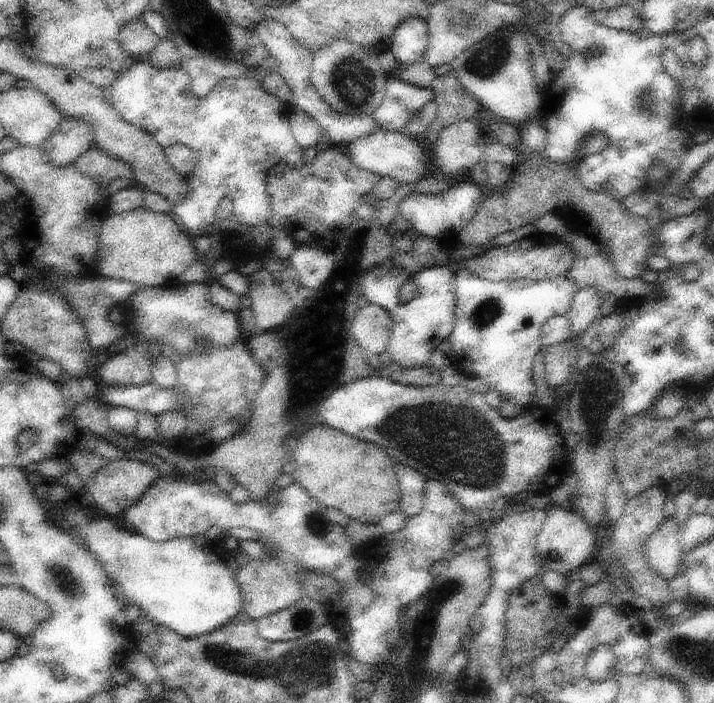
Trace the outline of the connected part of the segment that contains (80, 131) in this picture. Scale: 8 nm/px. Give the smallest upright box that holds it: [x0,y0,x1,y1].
[42,117,94,168]

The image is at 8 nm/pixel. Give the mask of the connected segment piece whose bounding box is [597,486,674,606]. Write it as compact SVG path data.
M652 486L648 490L642 492L636 497L627 500L623 513L616 521L616 524L610 524L607 527L610 530L610 542L599 543L601 546L600 554L597 560L604 566L608 566L610 562L618 562L628 572L630 572L630 580L627 582L628 588L633 594L640 594L650 600L651 603L660 606L673 600L673 595L669 587L670 582L666 582L664 578L658 576L646 560L646 540L650 540L650 536L662 526L664 516L664 502L667 501L666 490L662 486Z

